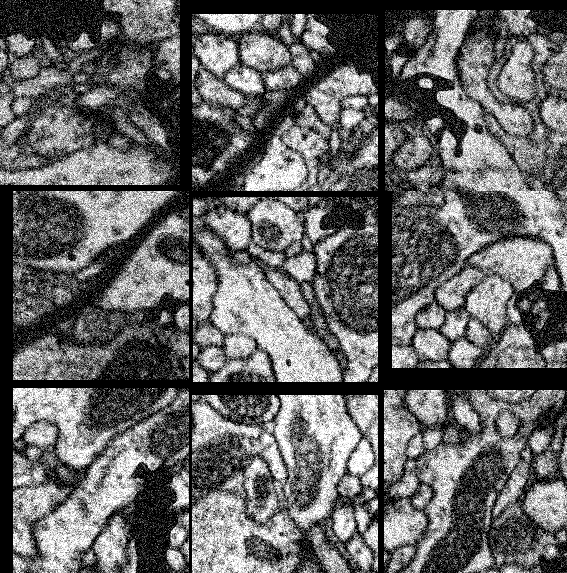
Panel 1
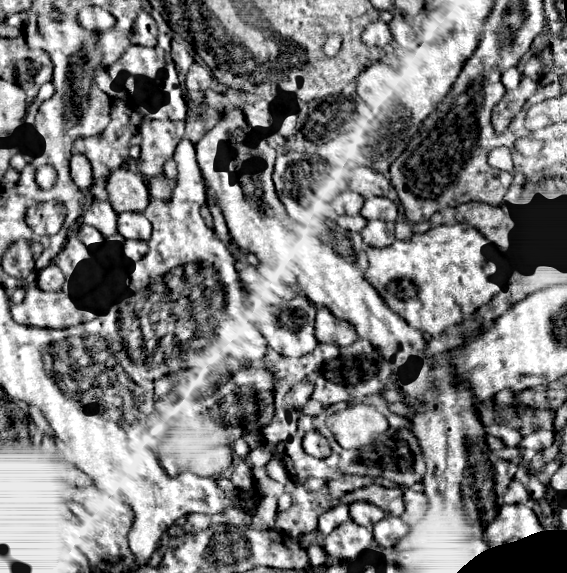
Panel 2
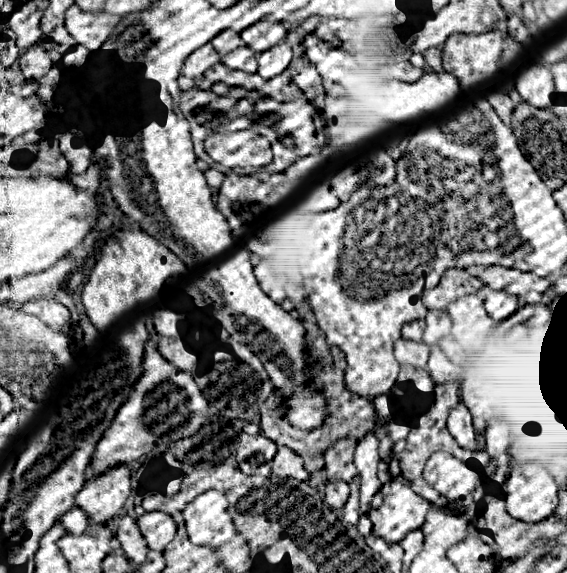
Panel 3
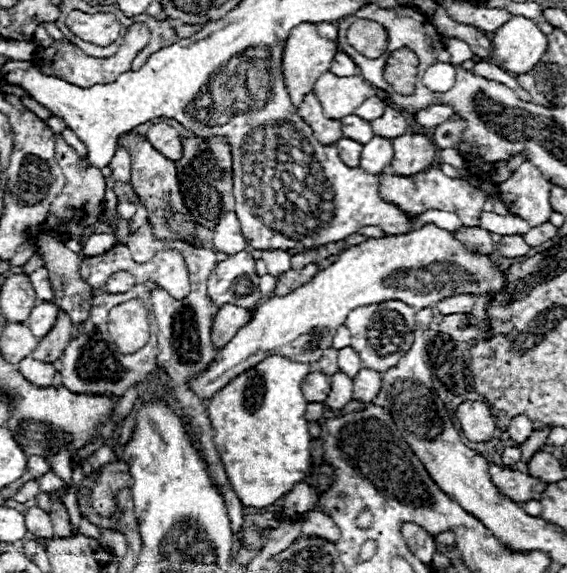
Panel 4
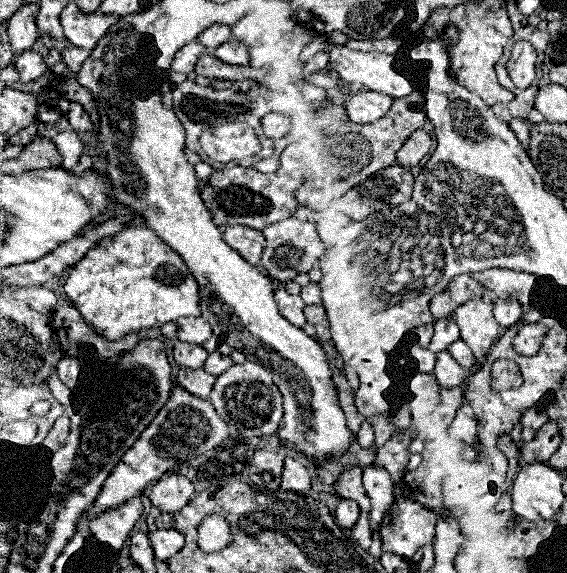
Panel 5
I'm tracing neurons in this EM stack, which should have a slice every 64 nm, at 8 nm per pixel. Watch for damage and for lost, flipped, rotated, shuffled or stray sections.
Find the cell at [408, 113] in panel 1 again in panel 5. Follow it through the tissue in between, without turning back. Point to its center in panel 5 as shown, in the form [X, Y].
[366, 107]

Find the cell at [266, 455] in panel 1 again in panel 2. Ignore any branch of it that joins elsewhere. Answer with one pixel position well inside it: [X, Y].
[257, 114]

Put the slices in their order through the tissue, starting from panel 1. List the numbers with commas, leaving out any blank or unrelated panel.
1, 4, 2, 5, 3

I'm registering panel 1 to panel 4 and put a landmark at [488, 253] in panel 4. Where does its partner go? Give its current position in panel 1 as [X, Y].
[334, 494]

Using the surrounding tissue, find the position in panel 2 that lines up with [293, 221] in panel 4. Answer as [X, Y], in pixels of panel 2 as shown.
[213, 295]

